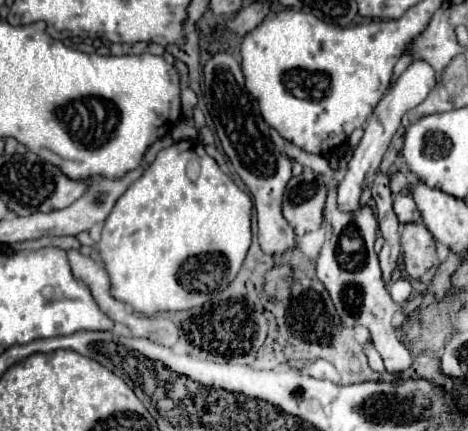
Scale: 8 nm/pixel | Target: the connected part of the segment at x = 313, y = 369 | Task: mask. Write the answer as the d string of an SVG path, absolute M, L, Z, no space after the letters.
M325 359L313 361L313 363L307 367L307 373L309 373L311 377L317 377L317 379L329 379L329 381L333 381L333 383L339 383L339 373L337 373L337 369L335 369L331 363L327 363Z

